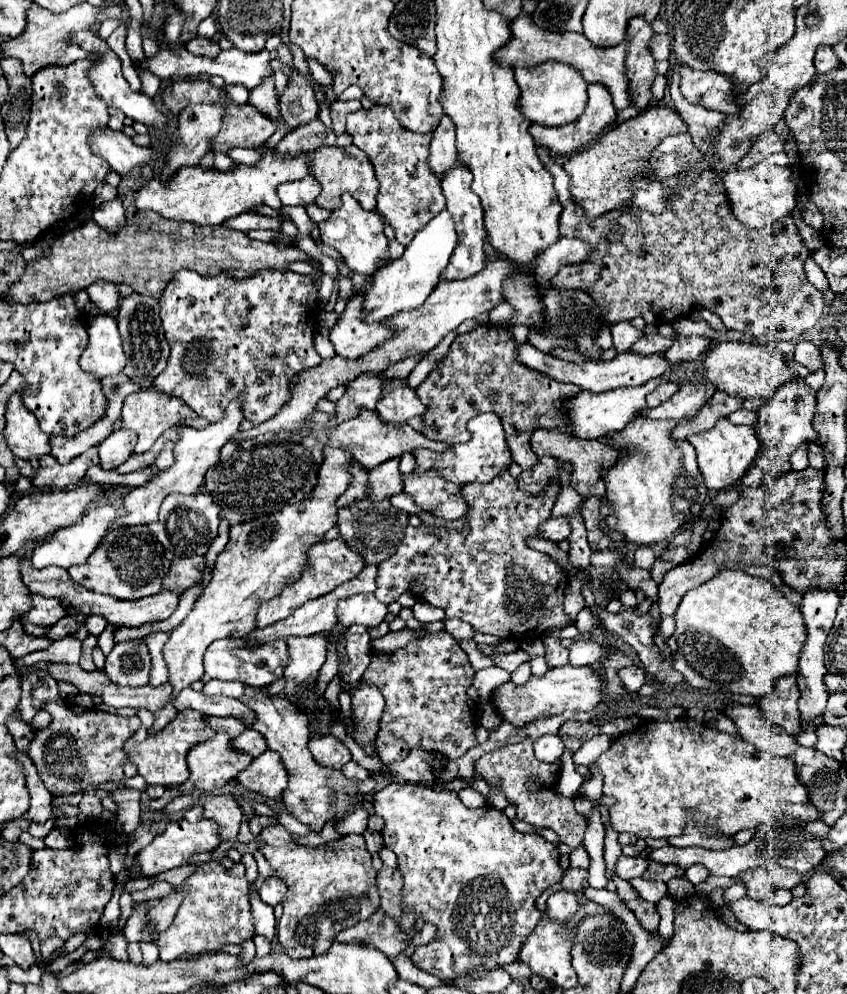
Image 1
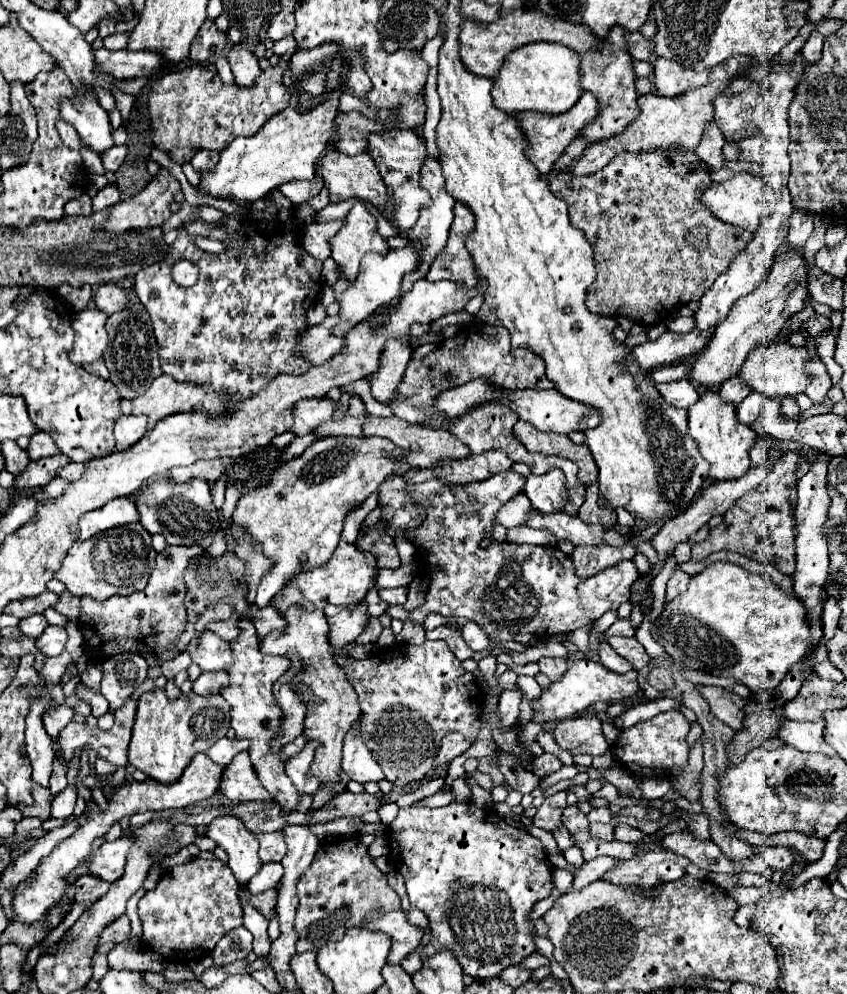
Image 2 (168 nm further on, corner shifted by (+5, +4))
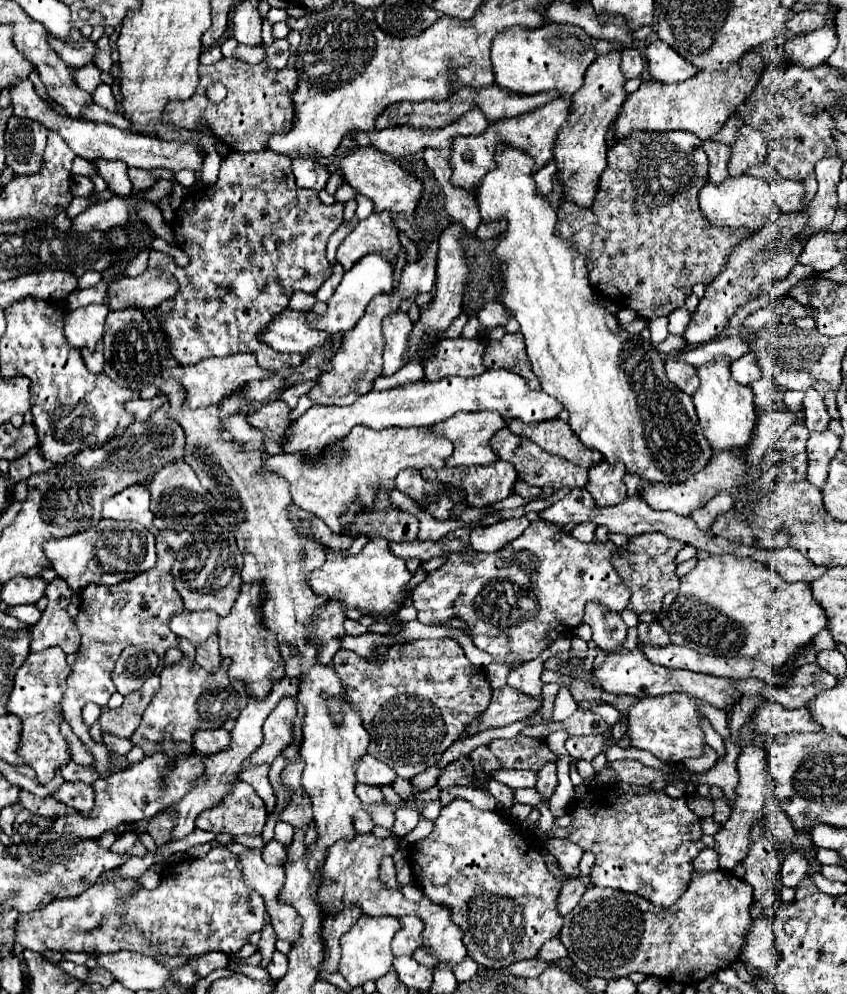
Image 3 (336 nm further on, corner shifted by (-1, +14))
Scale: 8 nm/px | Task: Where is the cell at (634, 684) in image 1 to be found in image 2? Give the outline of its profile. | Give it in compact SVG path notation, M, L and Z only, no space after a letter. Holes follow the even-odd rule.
M604 640L600 642L598 656L600 656L600 662L602 662L608 670L612 670L612 672L616 672L616 674L626 674L626 672L632 670L632 664L630 664L626 658L618 656L614 650L610 650Z

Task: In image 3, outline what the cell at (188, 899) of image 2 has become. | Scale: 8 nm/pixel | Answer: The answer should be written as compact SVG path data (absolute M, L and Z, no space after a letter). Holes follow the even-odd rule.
M226 846L212 848L204 858L186 858L178 864L170 864L160 872L160 884L154 890L140 888L134 896L124 902L124 918L118 920L120 912L120 890L128 880L118 878L116 882L108 884L94 884L86 892L70 898L60 898L48 904L34 916L22 914L18 920L16 942L32 952L88 952L88 954L104 954L104 952L118 952L118 950L132 950L138 954L160 956L160 954L186 954L186 956L200 956L212 950L220 952L238 952L244 944L248 934L262 930L264 926L264 902L256 890L248 890L244 882L240 882L240 870L236 866L236 854L232 854Z

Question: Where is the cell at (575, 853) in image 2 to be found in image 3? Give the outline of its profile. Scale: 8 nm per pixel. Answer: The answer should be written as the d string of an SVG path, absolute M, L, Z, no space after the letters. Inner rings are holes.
M548 838L544 842L544 848L550 850L550 854L554 854L556 860L560 862L564 878L568 878L568 874L574 874L578 870L584 850L576 842L570 842L568 838Z

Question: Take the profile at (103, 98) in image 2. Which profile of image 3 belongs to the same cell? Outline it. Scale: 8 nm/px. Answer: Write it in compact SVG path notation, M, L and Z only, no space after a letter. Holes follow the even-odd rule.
M84 66L76 70L76 84L82 86L82 90L94 92L98 84L102 84L102 72L98 66Z

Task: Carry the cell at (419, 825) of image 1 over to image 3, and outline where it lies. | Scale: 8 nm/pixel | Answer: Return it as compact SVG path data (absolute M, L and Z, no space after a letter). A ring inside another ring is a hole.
M456 798L452 800L448 806L442 808L440 816L434 820L434 830L426 836L426 838L420 838L416 840L408 850L406 850L406 858L408 858L408 864L412 868L412 874L416 878L416 884L420 886L422 894L434 902L434 904L440 904L440 906L446 906L452 914L452 922L460 926L460 930L464 932L464 946L468 948L468 956L472 960L476 960L480 964L480 968L504 968L504 966L510 966L518 960L528 960L528 958L534 958L538 954L538 950L542 948L542 944L554 936L558 936L560 928L562 928L562 916L558 914L556 910L556 898L560 894L560 886L562 882L556 880L550 872L548 872L548 866L546 866L546 860L542 856L542 846L532 842L520 826L516 824L510 824L510 816L498 812L498 810L478 810L474 808L470 802L462 800L462 798Z

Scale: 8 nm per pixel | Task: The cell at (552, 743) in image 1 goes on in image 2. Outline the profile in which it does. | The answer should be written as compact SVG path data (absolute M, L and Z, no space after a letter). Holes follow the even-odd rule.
M542 754L542 756L534 758L534 768L536 768L534 774L538 778L546 778L546 776L558 772L562 768L562 762L554 754Z

